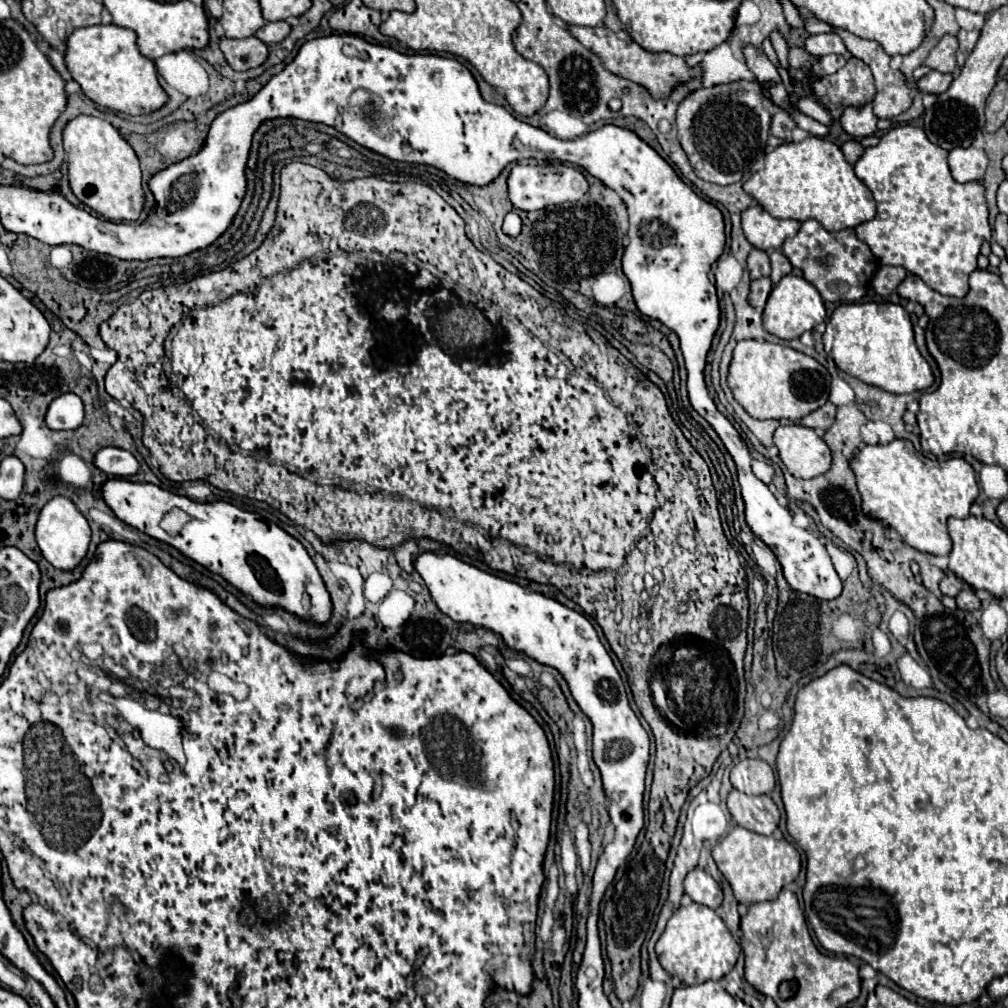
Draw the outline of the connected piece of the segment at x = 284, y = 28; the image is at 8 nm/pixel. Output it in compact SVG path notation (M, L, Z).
M274 21L274 23L266 23L264 29L260 29L256 33L256 37L260 41L264 41L266 45L272 45L272 43L280 43L280 39L286 39L288 31L292 31L290 23L286 23L286 21Z

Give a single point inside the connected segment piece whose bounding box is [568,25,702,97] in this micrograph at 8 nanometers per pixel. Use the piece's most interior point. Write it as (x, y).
(658, 72)

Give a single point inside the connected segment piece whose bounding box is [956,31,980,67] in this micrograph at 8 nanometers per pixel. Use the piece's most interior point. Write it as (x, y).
(967, 40)

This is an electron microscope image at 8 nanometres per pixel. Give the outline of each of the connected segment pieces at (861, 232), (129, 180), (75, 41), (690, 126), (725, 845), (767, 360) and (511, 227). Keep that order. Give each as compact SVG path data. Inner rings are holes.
M898 125L896 129L886 131L876 147L864 151L854 165L854 171L868 185L876 201L876 217L856 227L858 239L872 249L880 263L900 265L912 275L918 275L934 291L962 299L968 293L968 275L978 269L976 261L980 247L992 237L982 181L956 183L948 167L948 151L936 147L924 135L924 129L914 125Z
M80 115L64 127L64 151L72 193L110 221L136 221L144 209L140 161L126 139L104 119Z
M92 25L76 29L68 37L66 67L74 81L80 83L84 95L100 107L128 115L142 115L154 113L168 103L168 95L158 83L154 61L138 51L136 33L130 29L118 25Z
M756 79L736 81L726 85L700 87L682 99L676 113L678 141L700 179L718 185L732 185L740 181L744 173L754 169L758 153L764 151L770 135L772 115L764 107L764 101L770 99L768 89L772 85L772 81L758 83Z
M736 825L714 849L712 857L724 875L724 879L730 883L734 897L742 905L752 905L758 901L774 901L782 887L786 883L792 883L800 873L800 853L786 841L786 839L774 839L764 837L758 833L752 833L748 829L740 831L742 827Z
M746 339L734 349L728 385L734 399L754 419L800 419L828 401L830 373L814 357L808 357L792 347Z
M510 211L504 219L504 233L508 235L518 235L520 233L520 217L516 211Z

